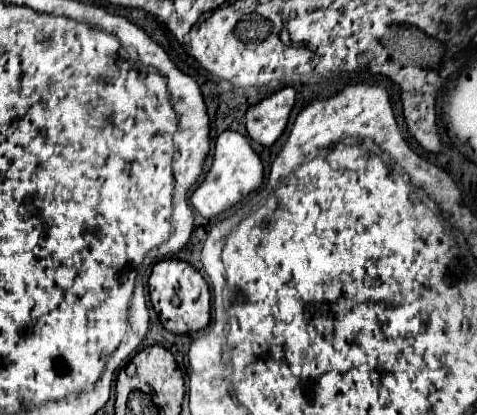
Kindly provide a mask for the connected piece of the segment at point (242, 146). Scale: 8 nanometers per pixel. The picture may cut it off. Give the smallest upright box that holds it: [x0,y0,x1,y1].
[189,130,263,218]

